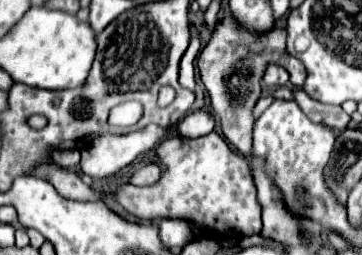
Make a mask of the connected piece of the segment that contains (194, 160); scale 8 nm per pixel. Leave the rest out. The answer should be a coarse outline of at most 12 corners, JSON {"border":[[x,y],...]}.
{"border":[[168,137],[154,185],[112,197],[202,237],[262,229],[248,159],[224,137]]}

